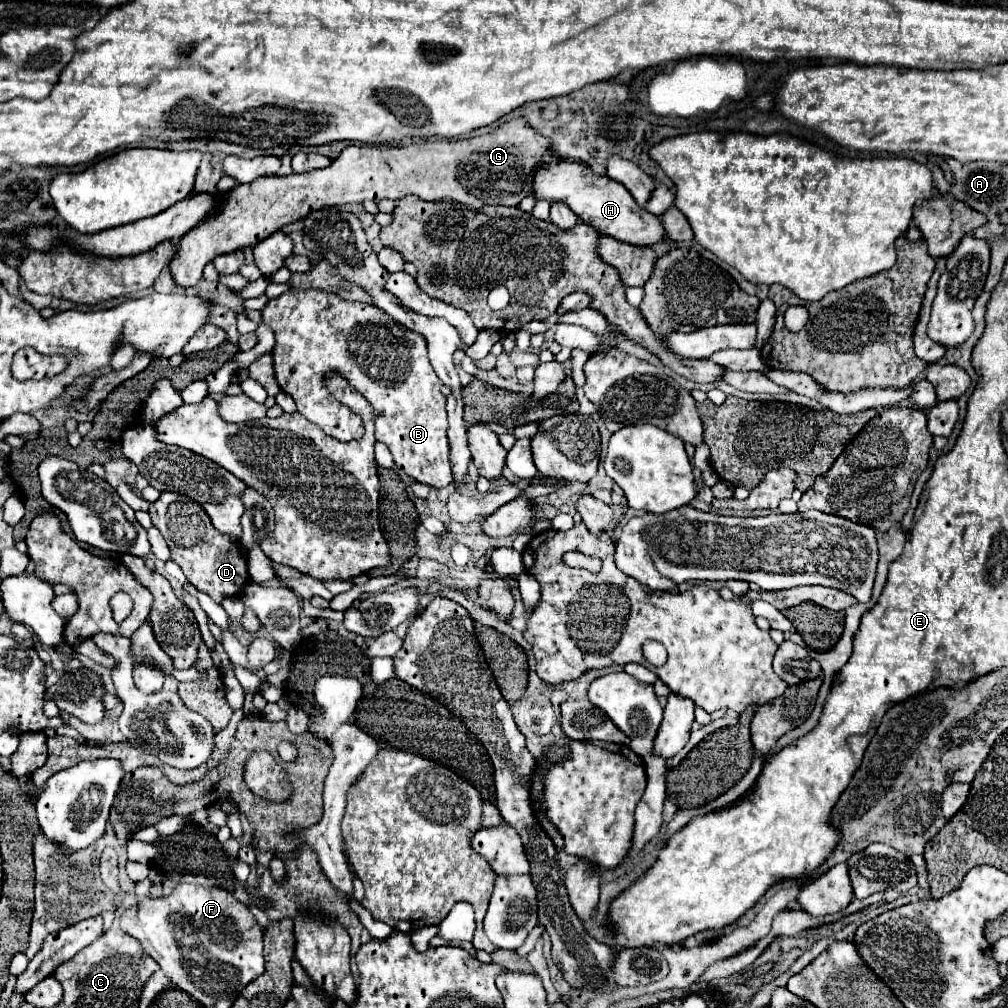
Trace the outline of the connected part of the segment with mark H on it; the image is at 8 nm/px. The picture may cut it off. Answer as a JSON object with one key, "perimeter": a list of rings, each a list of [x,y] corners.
{"perimeter":[[[559,158],[553,162],[543,162],[533,170],[533,198],[549,202],[565,202],[581,220],[597,228],[603,236],[613,236],[627,244],[653,246],[665,238],[661,220],[649,214],[645,208],[633,202],[633,196],[625,186],[613,182],[609,176],[597,176],[591,166]]]}

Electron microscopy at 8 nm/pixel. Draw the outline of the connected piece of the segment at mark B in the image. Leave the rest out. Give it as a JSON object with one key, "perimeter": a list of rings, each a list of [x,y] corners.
{"perimeter":[[[289,290],[281,294],[279,298],[273,298],[265,304],[261,310],[263,324],[267,324],[275,334],[275,348],[273,348],[273,360],[275,360],[275,378],[283,392],[287,392],[295,404],[297,410],[317,424],[325,434],[349,442],[357,440],[365,434],[361,418],[357,418],[347,406],[337,402],[335,398],[325,398],[325,386],[321,382],[323,374],[329,370],[341,372],[365,398],[371,402],[375,410],[375,438],[383,442],[389,452],[393,454],[395,466],[425,484],[431,484],[433,488],[441,488],[451,484],[451,466],[449,466],[449,444],[447,444],[447,410],[445,410],[445,396],[441,394],[443,382],[435,374],[431,360],[427,356],[427,340],[423,334],[413,332],[405,326],[399,326],[395,320],[387,318],[377,306],[361,304],[361,302],[349,302],[343,300],[337,294],[331,294],[327,290]]]}

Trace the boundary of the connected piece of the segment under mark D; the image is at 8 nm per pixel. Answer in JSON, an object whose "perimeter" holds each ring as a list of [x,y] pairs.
{"perimeter":[[[161,492],[161,496],[151,502],[149,514],[171,550],[171,560],[181,566],[183,574],[195,588],[209,594],[217,604],[241,592],[249,580],[247,558],[235,538],[215,530],[209,514],[197,502],[183,494]]]}

